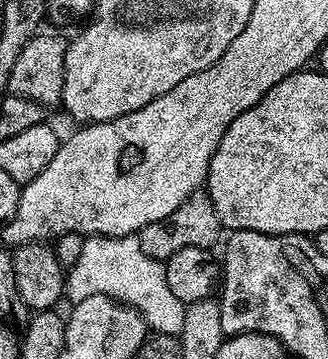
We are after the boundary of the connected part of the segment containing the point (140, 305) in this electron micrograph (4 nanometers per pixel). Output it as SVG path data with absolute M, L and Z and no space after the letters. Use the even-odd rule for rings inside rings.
M104 234L84 237L84 247L77 262L66 271L65 294L72 303L89 296L104 294L139 311L143 321L156 334L178 335L184 324L186 305L173 296L169 280L165 280L165 265L160 259L145 256L138 237L126 234L110 238Z

